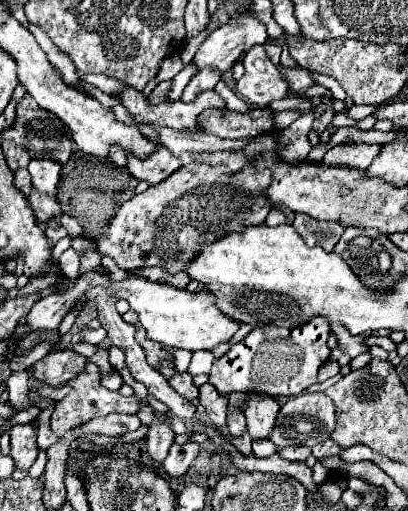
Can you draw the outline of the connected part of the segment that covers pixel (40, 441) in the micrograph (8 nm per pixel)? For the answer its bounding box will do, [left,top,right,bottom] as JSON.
[37,405,59,450]

